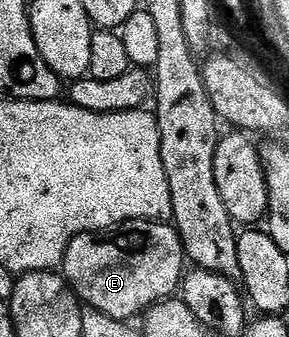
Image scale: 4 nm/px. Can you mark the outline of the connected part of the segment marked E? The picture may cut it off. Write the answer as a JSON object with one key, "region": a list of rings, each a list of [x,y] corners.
{"region":[[[127,221],[111,231],[88,231],[76,235],[67,245],[63,278],[84,306],[99,309],[99,313],[107,313],[107,317],[133,321],[137,314],[138,318],[155,304],[174,298],[178,294],[186,270],[185,250],[180,237],[177,236],[176,227],[168,222]]]}

